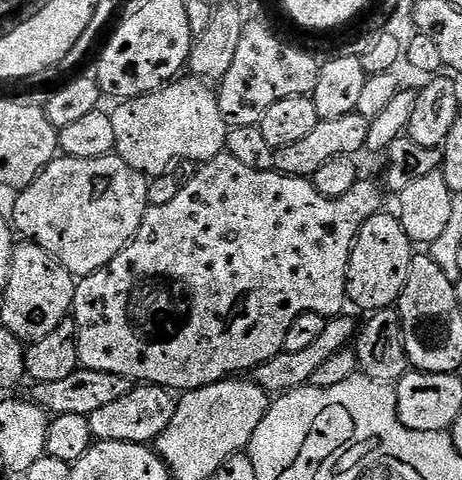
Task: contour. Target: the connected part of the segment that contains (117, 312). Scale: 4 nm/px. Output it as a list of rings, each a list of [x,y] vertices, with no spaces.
[[[225,153],[201,164],[195,171],[198,172],[182,183],[180,193],[176,193],[176,198],[168,201],[168,205],[147,206],[140,229],[134,234],[130,244],[109,265],[77,280],[72,318],[78,326],[78,362],[82,367],[116,373],[142,385],[154,383],[157,387],[168,387],[175,393],[195,391],[239,373],[253,372],[254,368],[274,358],[285,348],[288,329],[292,329],[292,321],[296,321],[296,317],[304,313],[320,313],[327,317],[343,314],[345,307],[342,306],[347,306],[348,303],[346,274],[354,238],[364,221],[368,221],[368,217],[383,210],[382,191],[372,180],[359,178],[358,183],[352,185],[348,193],[344,193],[344,197],[329,199],[320,194],[313,185],[308,185],[305,179],[281,175],[275,170],[248,169],[248,165]]]

